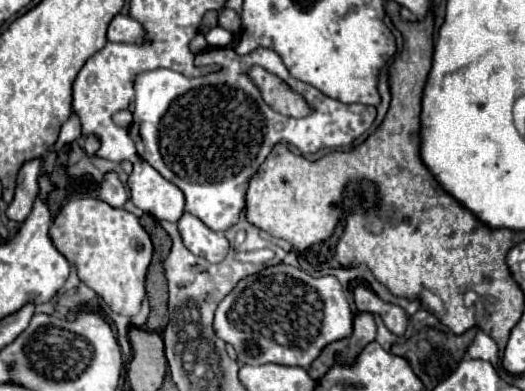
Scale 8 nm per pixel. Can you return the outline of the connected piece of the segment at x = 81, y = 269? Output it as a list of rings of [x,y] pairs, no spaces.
[[[95,198],[69,200],[51,226],[57,250],[77,266],[79,280],[93,288],[105,304],[119,314],[135,316],[145,292],[145,274],[151,264],[153,244],[139,218],[127,210],[115,210]]]

